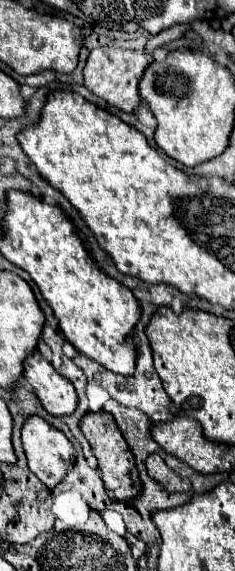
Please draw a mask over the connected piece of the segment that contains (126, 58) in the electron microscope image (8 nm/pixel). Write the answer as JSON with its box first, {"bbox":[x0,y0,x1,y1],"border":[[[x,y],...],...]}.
{"bbox":[84,46,150,112],"border":[[[110,46],[94,48],[84,66],[84,86],[92,90],[98,98],[106,100],[110,106],[116,106],[122,112],[132,112],[140,102],[138,82],[148,62],[150,58],[144,54],[144,50],[122,50]]]}

